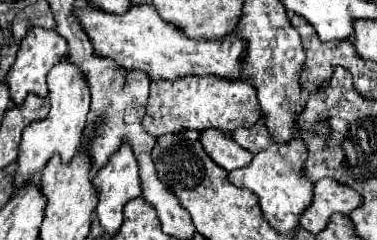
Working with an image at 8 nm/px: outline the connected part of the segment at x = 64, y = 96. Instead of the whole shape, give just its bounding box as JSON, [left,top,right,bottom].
[17,58,91,182]

